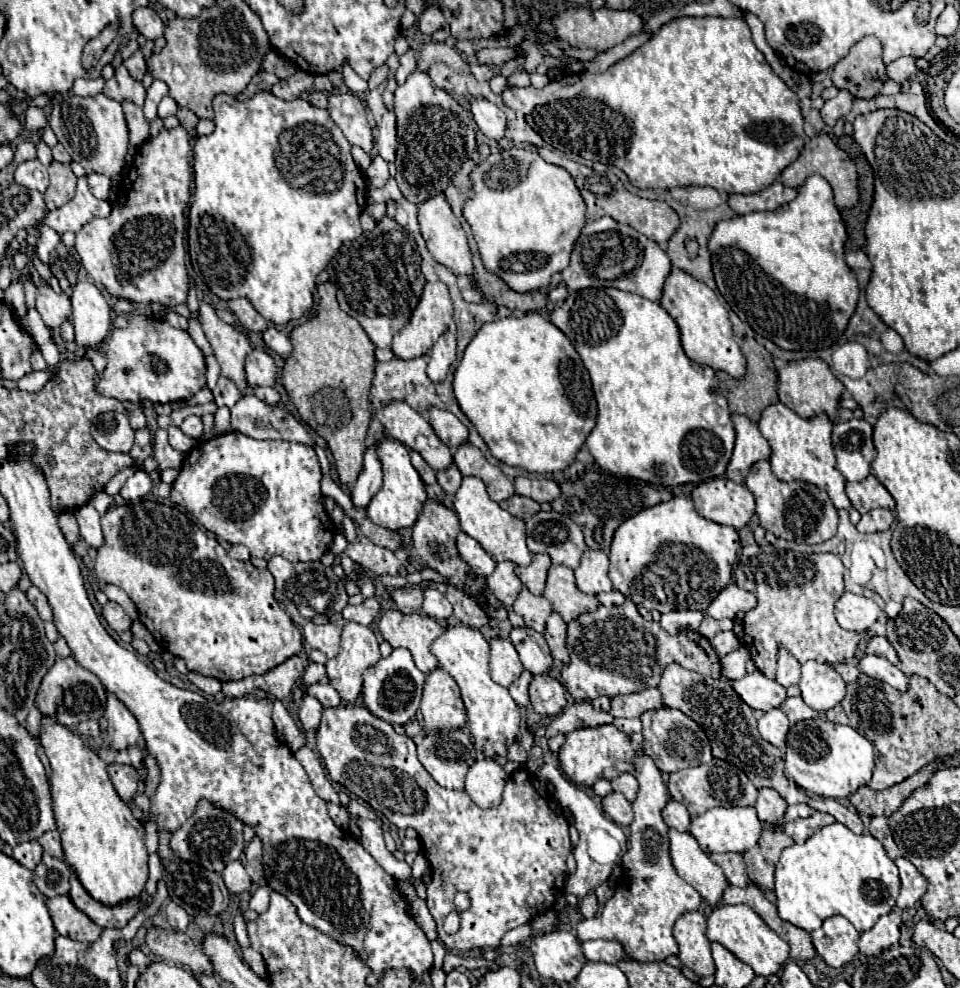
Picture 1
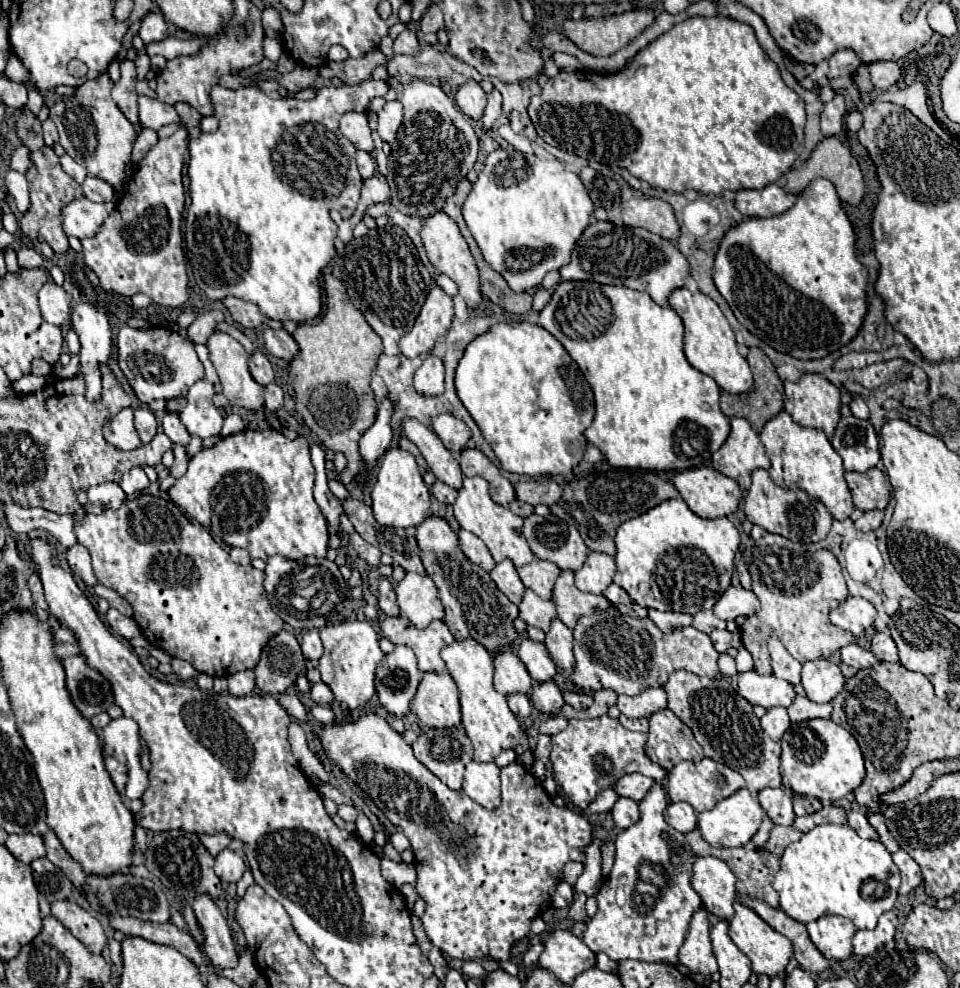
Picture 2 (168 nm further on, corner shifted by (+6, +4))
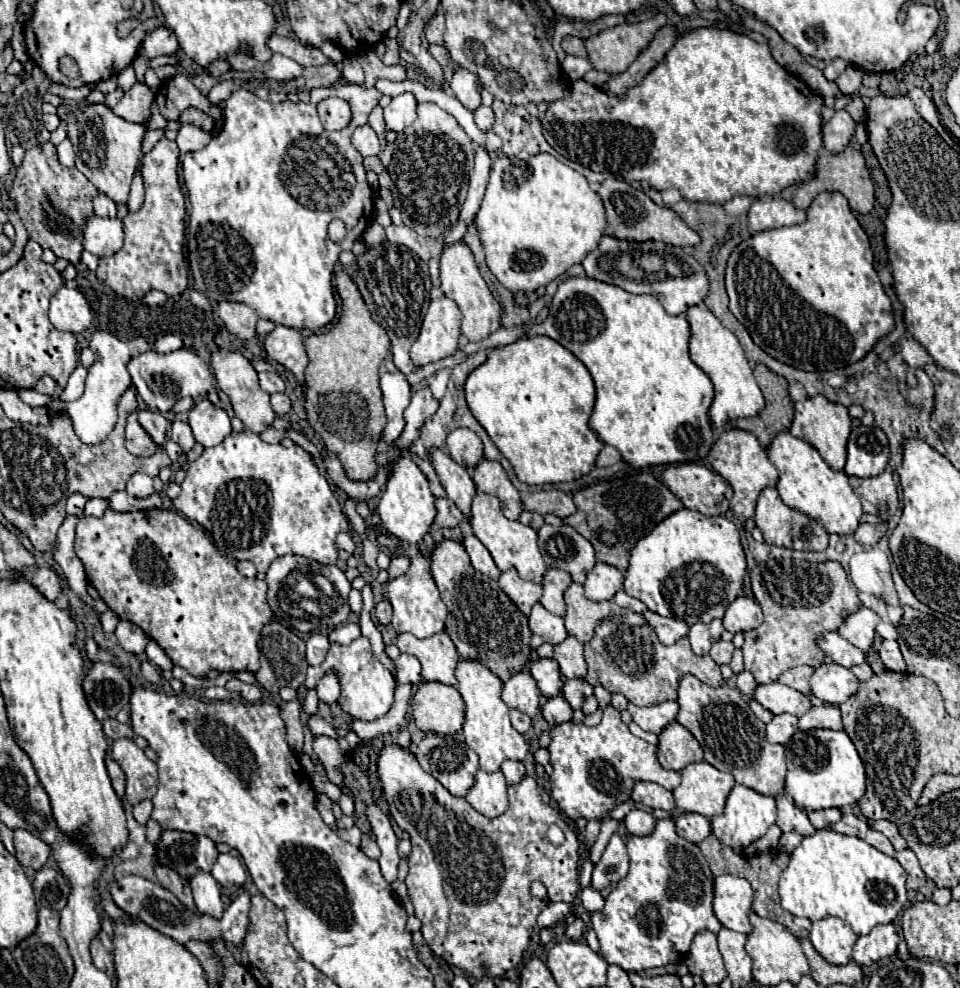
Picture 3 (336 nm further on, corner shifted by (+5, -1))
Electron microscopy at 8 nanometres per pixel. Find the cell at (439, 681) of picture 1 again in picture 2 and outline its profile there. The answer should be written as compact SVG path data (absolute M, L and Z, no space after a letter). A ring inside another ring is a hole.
M427 672L419 684L411 710L423 726L453 728L461 724L459 690L447 672Z

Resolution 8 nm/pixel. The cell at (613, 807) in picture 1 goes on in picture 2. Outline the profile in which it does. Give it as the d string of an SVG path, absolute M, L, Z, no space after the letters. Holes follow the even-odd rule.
M619 798L615 808L611 810L611 814L613 814L613 820L615 820L617 828L629 828L631 824L635 824L641 818L637 802L633 802L629 798Z

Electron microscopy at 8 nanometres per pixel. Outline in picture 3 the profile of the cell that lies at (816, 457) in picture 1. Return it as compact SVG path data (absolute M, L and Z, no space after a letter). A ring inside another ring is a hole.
M788 431L778 433L768 447L768 459L780 471L776 489L788 507L818 519L828 533L844 535L856 531L864 513L858 497L848 483L848 475L844 471L834 471L810 443L792 437Z

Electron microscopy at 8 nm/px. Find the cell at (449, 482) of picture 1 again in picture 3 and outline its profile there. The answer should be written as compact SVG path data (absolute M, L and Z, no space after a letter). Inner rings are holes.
M448 497L436 499L436 511L436 521L440 527L456 527L464 519L462 511Z

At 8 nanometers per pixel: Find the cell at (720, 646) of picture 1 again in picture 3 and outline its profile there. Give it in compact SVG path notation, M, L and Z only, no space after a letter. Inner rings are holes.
M718 639L718 641L714 641L714 645L712 645L712 649L710 649L708 655L710 655L718 665L724 665L724 663L730 663L732 651L734 651L734 643L732 643L732 641Z

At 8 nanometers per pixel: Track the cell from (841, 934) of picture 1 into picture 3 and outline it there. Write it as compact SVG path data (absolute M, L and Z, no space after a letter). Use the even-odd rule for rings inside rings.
M826 917L812 923L810 941L828 963L846 965L852 959L856 939L858 935L852 931L852 927L838 917Z

